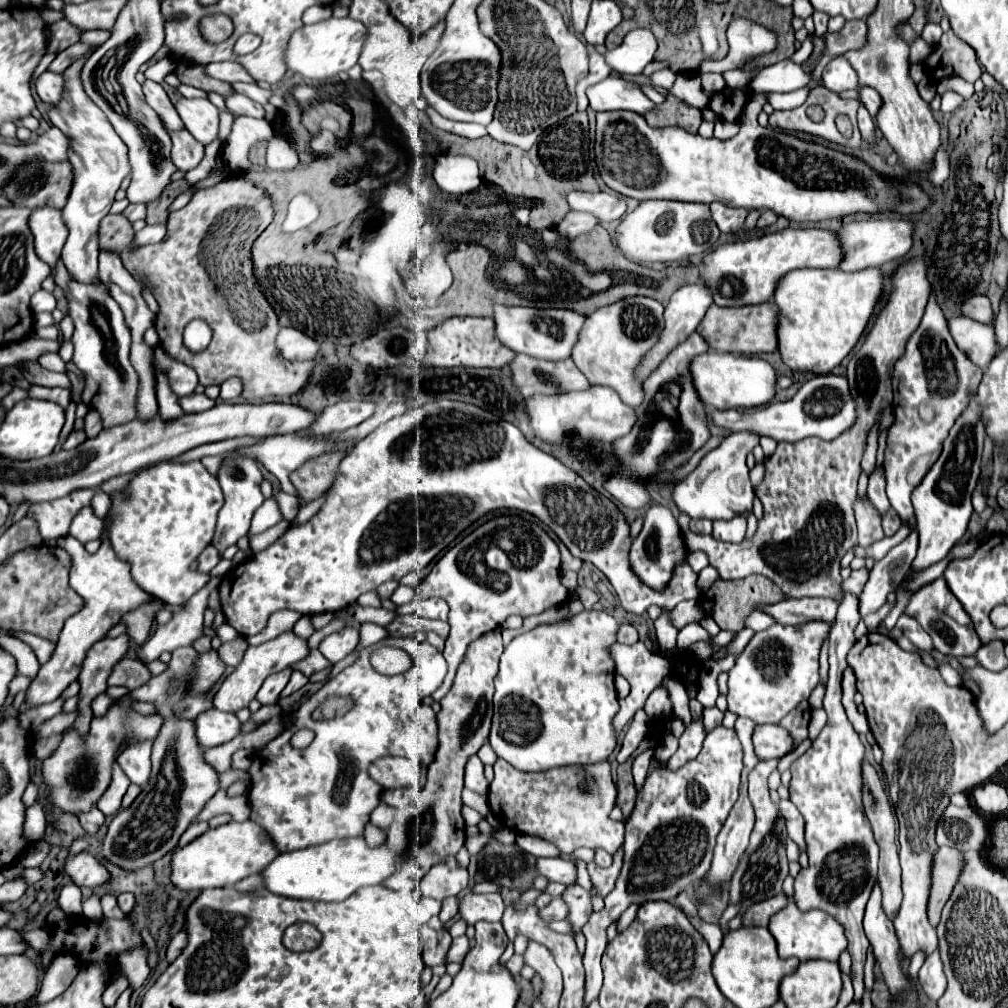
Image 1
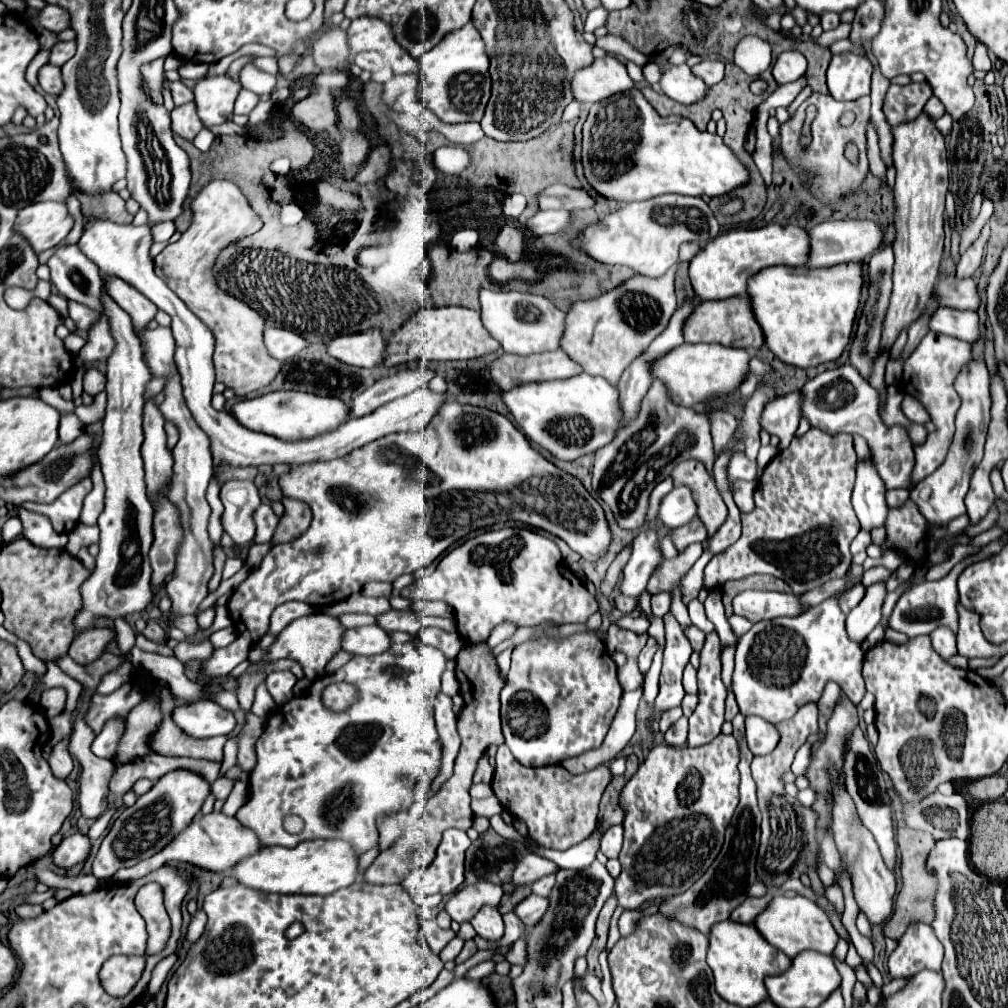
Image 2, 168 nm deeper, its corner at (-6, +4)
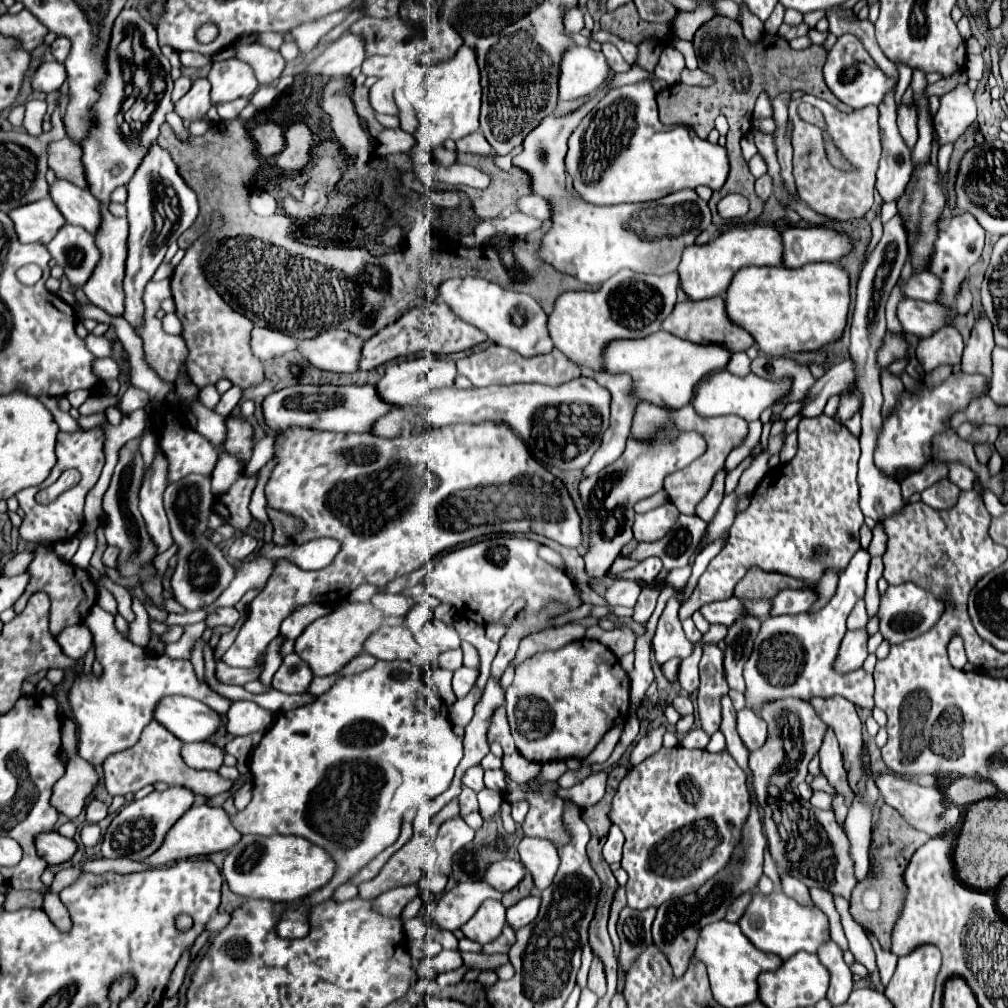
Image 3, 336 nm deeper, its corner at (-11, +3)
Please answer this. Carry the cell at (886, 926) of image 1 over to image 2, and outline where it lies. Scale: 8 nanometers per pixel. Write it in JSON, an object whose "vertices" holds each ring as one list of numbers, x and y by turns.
{"vertices":[[839,790,835,794,835,812,833,814,835,814,833,816,835,844,837,844,837,850,849,862,849,874,851,874,853,892,855,892,855,900,859,904,859,910,865,912,867,920,873,926,881,926,883,922,887,922,887,918,891,918,891,912,893,912,893,898,895,898,895,892,897,892,895,878,887,870,873,836,869,834,869,830,855,816,857,810,855,810,855,804,853,804,853,800,847,792]]}

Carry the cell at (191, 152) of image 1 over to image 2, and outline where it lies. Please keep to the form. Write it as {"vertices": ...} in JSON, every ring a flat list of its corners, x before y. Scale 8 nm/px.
{"vertices":[[193,102,183,104,179,108,173,108,171,118,173,118,173,132,177,136,189,140,189,142,193,142,193,138,203,130,203,124,197,116,197,110,195,110]]}

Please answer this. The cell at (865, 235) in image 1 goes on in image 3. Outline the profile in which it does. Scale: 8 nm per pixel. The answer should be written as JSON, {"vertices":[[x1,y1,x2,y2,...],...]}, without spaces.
{"vertices":[[790,227,782,231,784,267,802,267,806,263,836,263,852,251,848,235,828,227]]}

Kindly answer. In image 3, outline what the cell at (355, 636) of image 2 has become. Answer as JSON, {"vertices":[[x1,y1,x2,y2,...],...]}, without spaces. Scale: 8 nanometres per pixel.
{"vertices":[[380,627,364,645,366,653,374,655,382,661,396,661,396,659,412,659,418,651,418,643,410,629,406,627]]}

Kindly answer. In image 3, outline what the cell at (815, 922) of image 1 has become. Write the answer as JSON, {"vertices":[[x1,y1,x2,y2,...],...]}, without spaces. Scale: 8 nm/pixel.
{"vertices":[[772,891,770,895,754,893,752,903,746,907,738,925,756,949,764,953,774,953,780,959,788,959,798,951,816,953,820,943,830,937,828,917,818,907,804,907,794,899,788,899,788,895,784,895,782,891]]}

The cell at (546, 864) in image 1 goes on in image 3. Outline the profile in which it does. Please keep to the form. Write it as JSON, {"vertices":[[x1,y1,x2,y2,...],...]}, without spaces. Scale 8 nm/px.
{"vertices":[[504,859,500,863,492,863,492,867,488,867,488,871,484,871,482,881,494,889,506,893,522,881,524,873,526,873,526,867,520,861]]}

